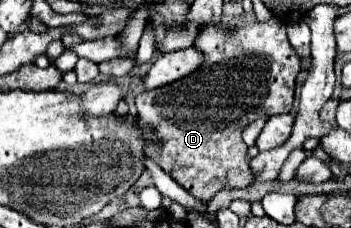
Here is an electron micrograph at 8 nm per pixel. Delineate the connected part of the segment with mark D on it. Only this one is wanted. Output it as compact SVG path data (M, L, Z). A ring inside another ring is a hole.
M271 18L269 22L247 22L247 20L239 20L235 28L227 28L223 26L223 22L211 22L203 28L203 34L199 34L199 42L195 42L197 50L203 54L203 66L199 66L195 72L191 72L189 76L173 82L173 84L167 84L163 88L155 88L151 92L141 92L137 98L135 98L135 106L137 106L137 124L143 126L143 128L149 128L153 130L157 138L157 142L147 142L145 144L145 154L155 160L175 182L179 182L191 196L203 200L203 202L209 202L211 196L215 196L219 190L223 188L243 188L243 186L249 186L253 184L253 170L249 166L249 162L233 162L233 144L239 144L243 142L241 140L241 134L245 130L245 126L259 118L259 114L277 114L277 112L289 112L293 108L293 90L295 90L295 78L299 74L299 60L297 60L297 54L293 50L293 46L289 44L287 40L287 32L285 32L285 24L279 20L279 18Z

